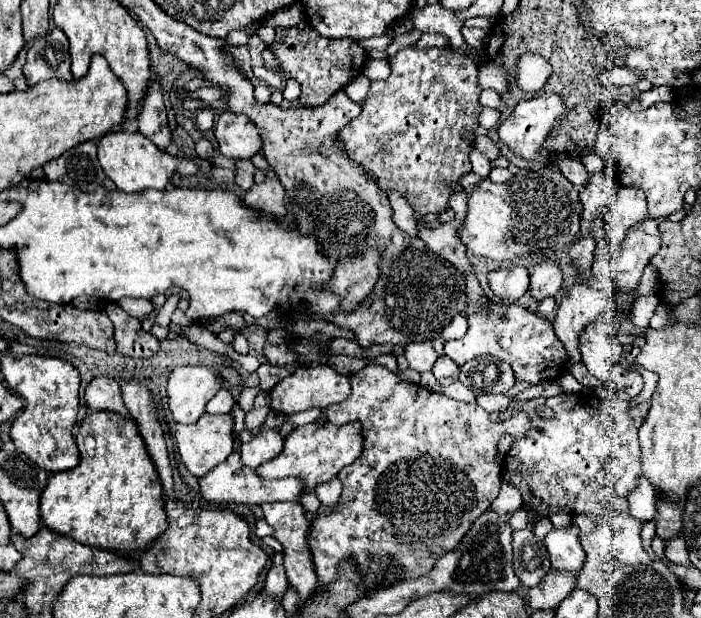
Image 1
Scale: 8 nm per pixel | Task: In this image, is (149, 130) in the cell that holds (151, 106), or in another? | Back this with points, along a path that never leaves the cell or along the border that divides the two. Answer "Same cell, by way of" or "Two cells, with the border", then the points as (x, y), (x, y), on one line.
Same cell, by way of (149, 118)

